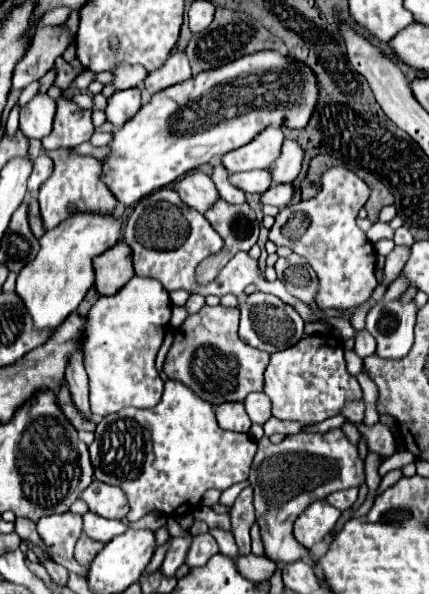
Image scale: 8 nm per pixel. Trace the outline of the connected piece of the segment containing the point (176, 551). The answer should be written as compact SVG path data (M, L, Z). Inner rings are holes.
M172 537L170 543L168 543L168 551L166 551L166 557L164 557L164 563L160 567L160 573L164 577L174 577L176 569L184 563L184 557L186 557L186 551L190 547L190 541L192 537Z

